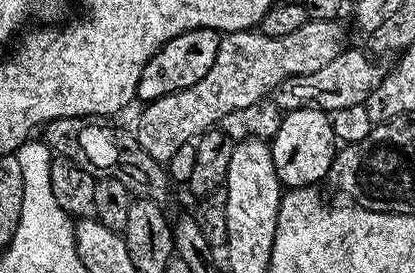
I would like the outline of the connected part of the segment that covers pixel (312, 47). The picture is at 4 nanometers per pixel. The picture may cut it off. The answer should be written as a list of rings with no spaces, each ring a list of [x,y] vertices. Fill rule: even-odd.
[[[307,20],[303,28],[288,36],[267,36],[256,29],[226,33],[219,44],[215,64],[211,64],[199,84],[191,84],[191,88],[163,96],[144,107],[135,125],[139,144],[157,162],[167,164],[178,148],[216,127],[227,112],[260,102],[272,95],[283,80],[319,72],[323,64],[335,60],[346,45],[345,30],[339,23],[337,20]]]

